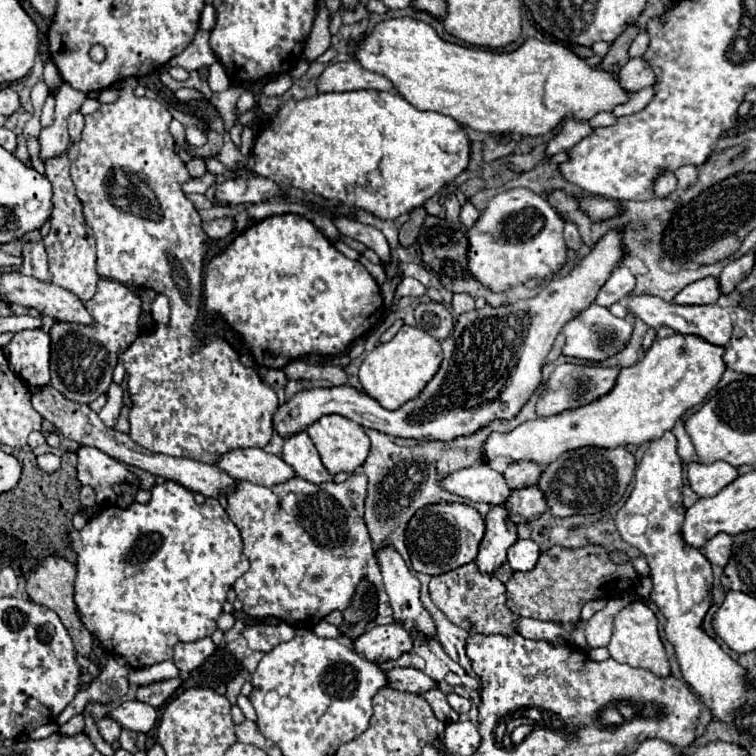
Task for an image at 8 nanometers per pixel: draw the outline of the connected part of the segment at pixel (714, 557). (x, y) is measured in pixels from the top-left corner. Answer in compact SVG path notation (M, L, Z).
M724 532L716 534L704 546L704 554L710 560L710 564L718 564L718 566L726 566L730 552L732 552L732 536L724 534Z

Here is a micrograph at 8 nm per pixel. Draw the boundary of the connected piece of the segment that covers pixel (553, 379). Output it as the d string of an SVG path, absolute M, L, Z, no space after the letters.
M560 364L550 374L550 380L536 404L538 416L552 416L556 412L564 412L568 408L578 408L584 404L590 404L592 400L598 400L600 396L608 394L612 390L612 384L616 382L620 368L598 368L598 366L586 366L586 364Z

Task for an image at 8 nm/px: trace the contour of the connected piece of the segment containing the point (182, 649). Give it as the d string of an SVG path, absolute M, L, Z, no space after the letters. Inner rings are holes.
M202 638L196 642L180 642L174 648L174 664L180 672L192 672L194 668L202 666L206 658L216 650L214 642L210 638Z

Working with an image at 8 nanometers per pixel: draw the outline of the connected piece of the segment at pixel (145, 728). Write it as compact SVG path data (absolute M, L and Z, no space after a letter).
M138 700L122 702L118 708L110 710L106 716L118 722L122 728L136 730L136 732L150 732L156 722L156 710L150 704L144 704Z

